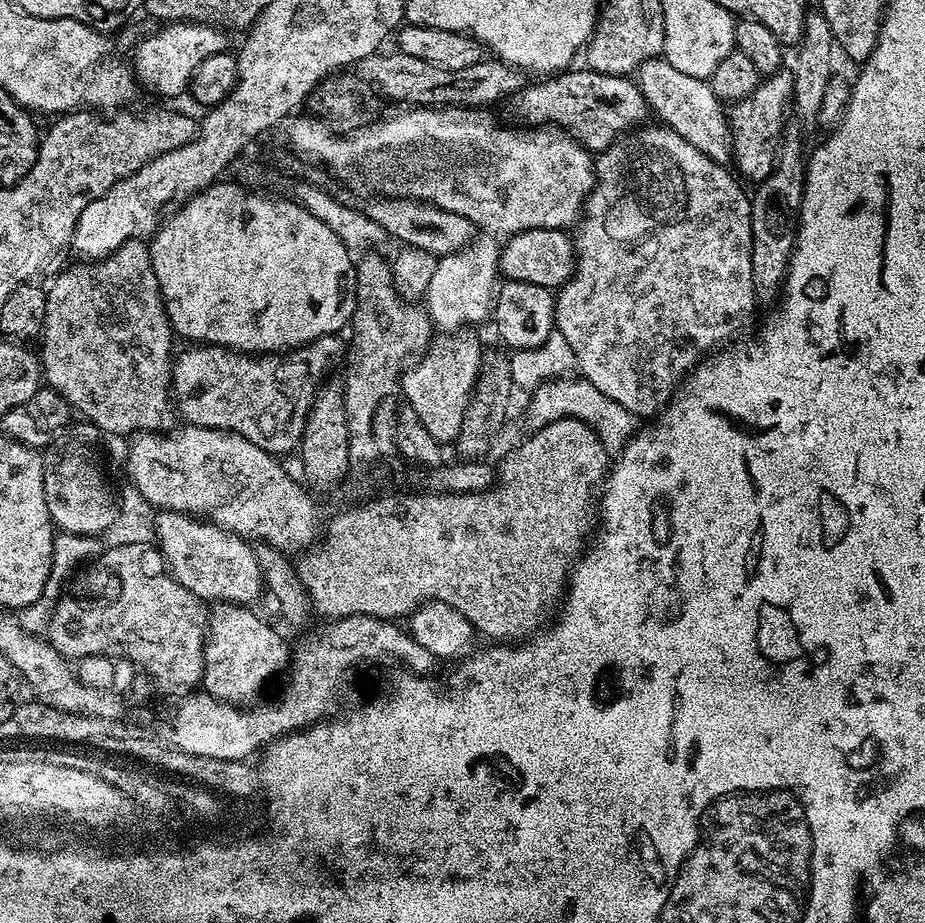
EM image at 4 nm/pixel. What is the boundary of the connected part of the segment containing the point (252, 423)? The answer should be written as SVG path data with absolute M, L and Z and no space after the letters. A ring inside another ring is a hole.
M335 335L320 336L311 344L297 346L291 350L285 350L279 354L249 354L246 352L238 352L231 348L217 348L215 346L188 346L184 353L175 357L172 365L172 395L174 397L174 407L178 413L179 419L185 425L193 428L216 428L219 432L233 432L242 438L246 438L250 442L254 442L254 446L258 446L262 450L273 454L281 454L280 452L288 452L299 445L300 440L304 437L304 427L308 421L308 415L312 409L312 403L316 397L316 390L321 384L325 383L328 371L332 368L332 363L340 356L340 344Z

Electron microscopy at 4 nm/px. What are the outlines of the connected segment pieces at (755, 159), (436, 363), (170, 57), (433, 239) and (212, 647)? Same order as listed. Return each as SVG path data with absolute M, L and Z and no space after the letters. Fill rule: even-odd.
M781 67L779 72L765 75L760 85L748 95L747 99L735 103L728 112L732 130L732 158L737 168L748 180L765 180L775 170L780 148L780 135L784 123L792 112L792 95L796 77L793 69ZM777 151L777 152L776 152Z
M437 335L419 357L421 360L413 368L405 367L400 378L400 392L408 399L405 400L407 407L418 414L422 426L430 430L430 438L438 442L455 441L462 430L468 402L472 398L472 388L482 370L479 350L470 341L459 340L456 336L459 335Z
M168 22L148 36L130 56L130 67L141 89L149 88L160 96L180 96L188 92L194 70L210 54L229 51L228 40L216 28L200 22Z
M368 198L362 204L362 210L380 228L383 228L389 237L401 240L401 245L410 248L421 248L431 256L448 256L458 252L461 248L469 247L473 243L472 232L474 225L466 218L453 212L436 208L433 204L410 200L407 198Z
M220 602L213 608L208 612L208 634L204 638L203 691L237 706L255 701L256 692L289 667L290 646L251 607Z

